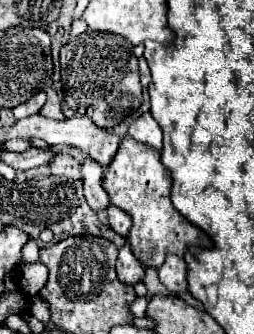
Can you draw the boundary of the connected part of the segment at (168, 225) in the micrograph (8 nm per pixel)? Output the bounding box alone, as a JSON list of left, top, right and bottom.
[102,136,212,268]

